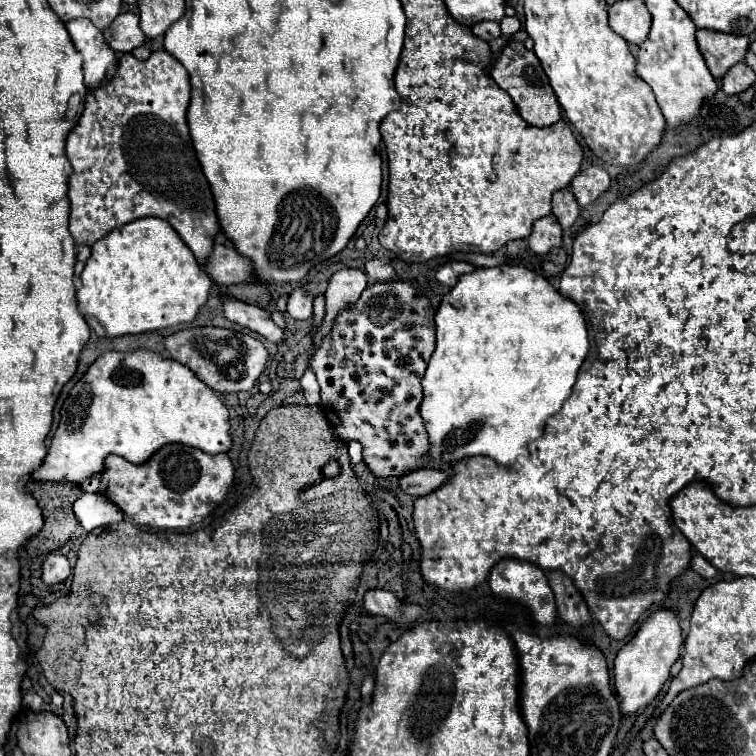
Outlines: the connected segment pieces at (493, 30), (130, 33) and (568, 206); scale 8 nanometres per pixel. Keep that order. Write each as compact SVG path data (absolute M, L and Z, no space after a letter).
M480 21L478 25L474 25L474 27L472 27L472 31L474 31L474 35L476 35L476 37L480 37L480 39L484 39L484 41L490 41L490 39L494 39L494 37L500 37L500 35L502 35L500 25L498 25L498 23L494 23L494 21Z
M120 13L110 27L102 31L104 41L116 51L116 53L128 53L144 43L144 33L138 27L138 15L136 13Z
M562 189L552 195L552 213L556 215L562 229L570 229L574 225L578 213L580 213L580 207L570 189Z

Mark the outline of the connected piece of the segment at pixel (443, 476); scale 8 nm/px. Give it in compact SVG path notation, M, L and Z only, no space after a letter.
M420 469L420 471L414 471L406 477L402 477L400 481L400 487L410 493L410 495L426 495L441 485L443 485L449 479L449 475L440 470L434 469Z

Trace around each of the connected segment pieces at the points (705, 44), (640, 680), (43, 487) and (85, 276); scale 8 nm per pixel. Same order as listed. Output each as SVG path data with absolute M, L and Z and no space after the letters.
M696 29L696 41L710 73L716 79L722 79L732 65L744 61L744 53L750 43L746 35L710 33L710 29Z
M658 609L654 611L636 631L636 635L618 651L614 659L614 685L616 693L622 699L622 713L636 713L644 709L664 687L670 677L670 667L680 655L680 647L684 645L680 615L674 609Z
M28 481L26 483L26 491L38 501L40 509L42 509L42 515L44 515L44 527L38 535L34 535L28 543L26 543L26 551L30 555L48 555L56 549L60 549L68 539L70 535L74 533L74 513L72 513L72 503L74 499L82 493L80 485L76 483L70 483L70 481L64 481L64 483L50 483L50 481Z
M154 217L122 225L110 231L102 241L96 241L80 279L82 287L76 293L78 311L100 337L120 337L128 333L188 325L198 315L198 309L206 303L212 287L210 277L198 267L198 261L194 253L190 253L190 247L186 247L186 243L178 237L178 233L174 233L174 229L170 229L166 221Z

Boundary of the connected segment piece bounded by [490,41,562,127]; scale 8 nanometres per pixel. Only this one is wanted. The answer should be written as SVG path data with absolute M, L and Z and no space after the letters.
M510 41L504 49L500 59L494 63L490 77L498 83L500 89L504 89L516 103L518 113L524 121L528 121L534 127L550 127L556 121L562 119L562 109L558 107L558 101L554 97L554 91L550 89L548 77L532 51L528 51L520 41Z

